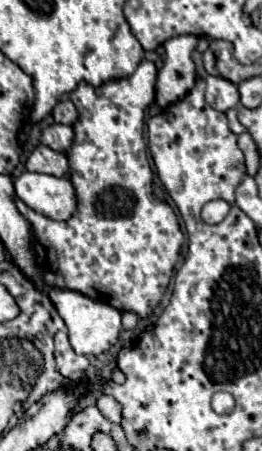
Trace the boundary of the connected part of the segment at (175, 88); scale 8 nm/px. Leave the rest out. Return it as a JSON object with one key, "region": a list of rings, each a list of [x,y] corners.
{"region":[[[176,36],[164,42],[166,60],[164,66],[158,70],[156,82],[156,102],[160,108],[166,108],[196,84],[196,64],[192,60],[192,50],[196,46],[196,36]]]}

